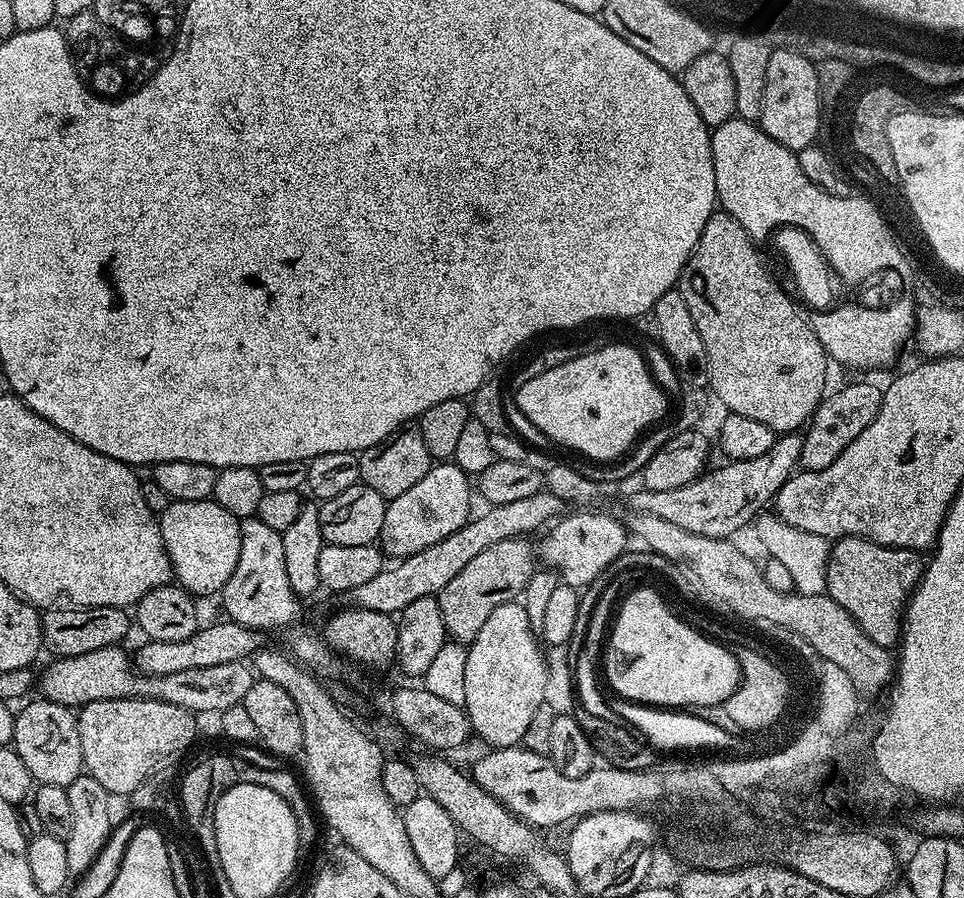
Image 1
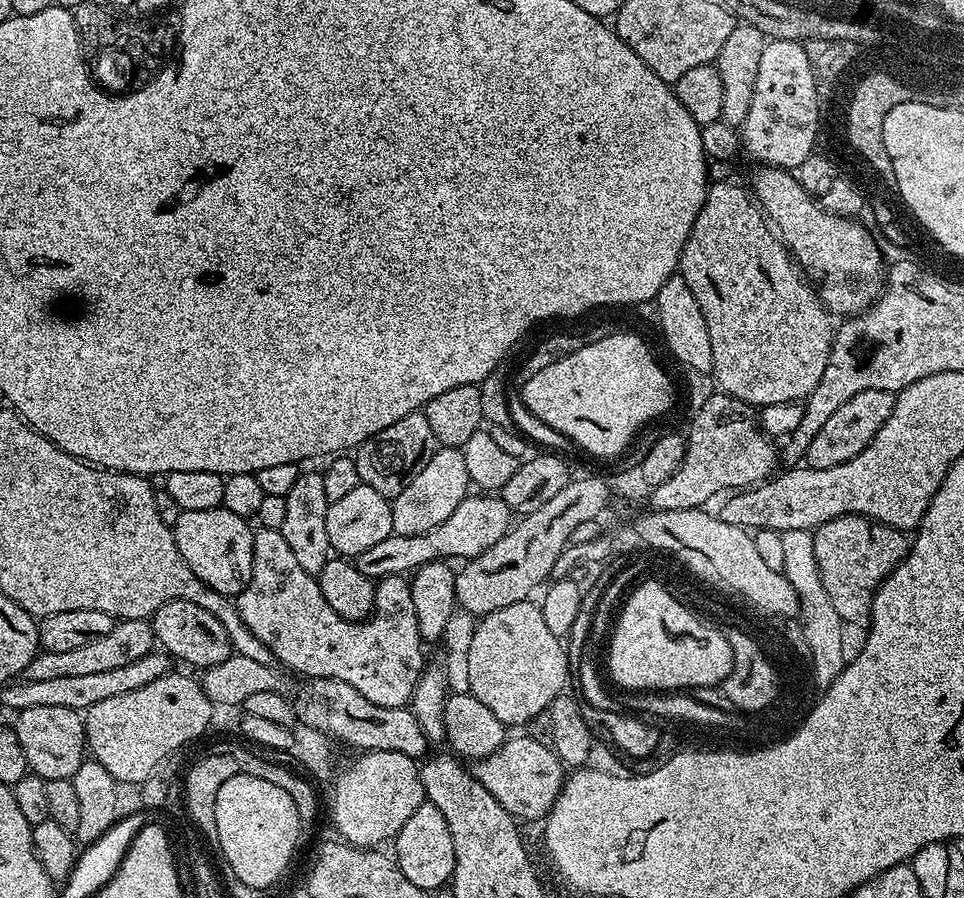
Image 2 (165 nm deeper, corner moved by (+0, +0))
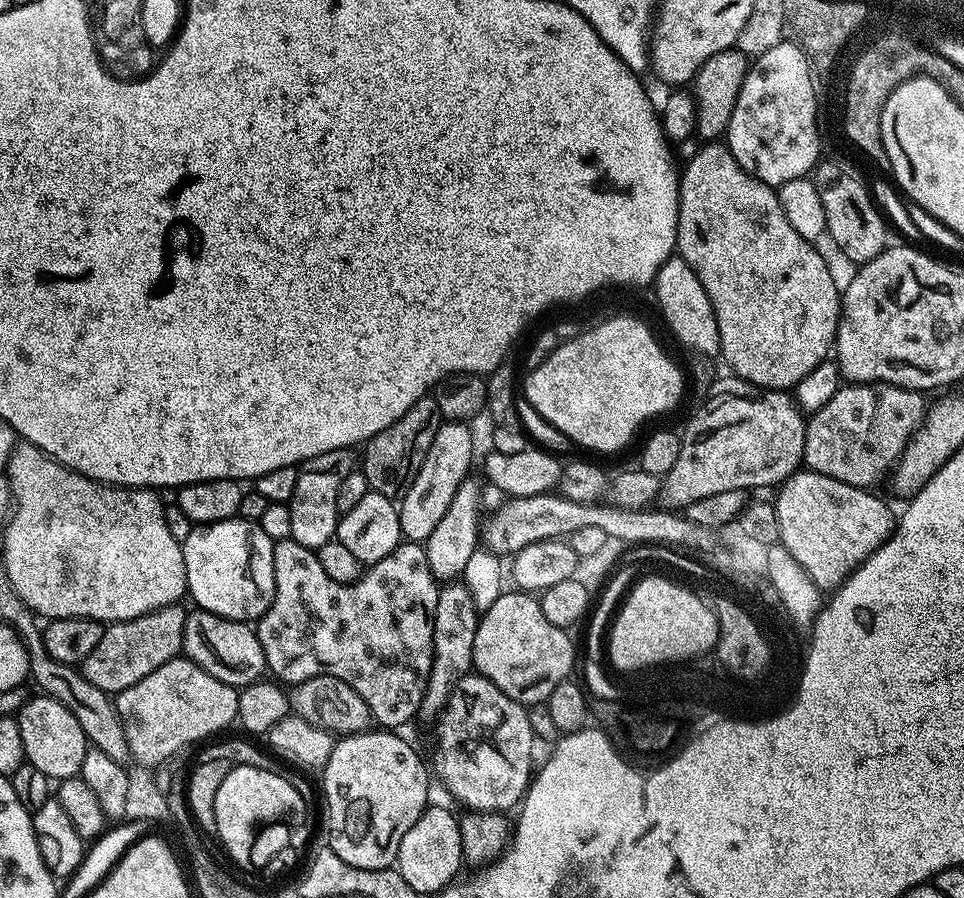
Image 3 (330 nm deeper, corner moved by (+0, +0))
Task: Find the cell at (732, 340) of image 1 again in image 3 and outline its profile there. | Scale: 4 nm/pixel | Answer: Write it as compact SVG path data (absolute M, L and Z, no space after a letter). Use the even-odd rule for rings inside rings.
M704 142L691 153L688 165L683 165L680 172L680 209L678 210L678 226L676 227L676 252L698 274L698 282L702 282L702 290L710 298L710 306L714 306L714 318L718 318L718 334L720 335L720 356L732 367L731 375L765 390L792 390L802 378L806 378L826 359L829 359L836 343L836 331L840 325L841 289L838 282L830 274L830 270L822 262L822 251L813 241L807 240L793 226L783 213L777 196L777 189L771 184L754 178L734 158L734 154L724 142Z

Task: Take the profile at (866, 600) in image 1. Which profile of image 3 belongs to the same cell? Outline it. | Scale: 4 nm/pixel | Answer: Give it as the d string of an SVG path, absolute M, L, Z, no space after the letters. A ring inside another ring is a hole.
M797 470L779 485L777 492L780 493L774 497L774 503L778 514L779 543L790 550L794 558L798 558L798 566L802 566L806 574L810 574L810 578L821 590L841 588L852 575L852 571L890 539L898 523L897 513L892 513L891 506L882 497L875 496L875 491L855 488L811 470Z

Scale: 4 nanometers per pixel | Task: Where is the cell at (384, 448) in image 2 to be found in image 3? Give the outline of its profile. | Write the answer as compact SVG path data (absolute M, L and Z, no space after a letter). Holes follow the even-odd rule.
M431 395L424 396L398 422L386 426L368 443L363 445L364 464L362 471L368 479L368 486L371 491L382 494L389 498L399 497L414 482L422 462L426 458L426 450L430 450L430 442L434 442L434 434L440 429L442 417L438 406Z

